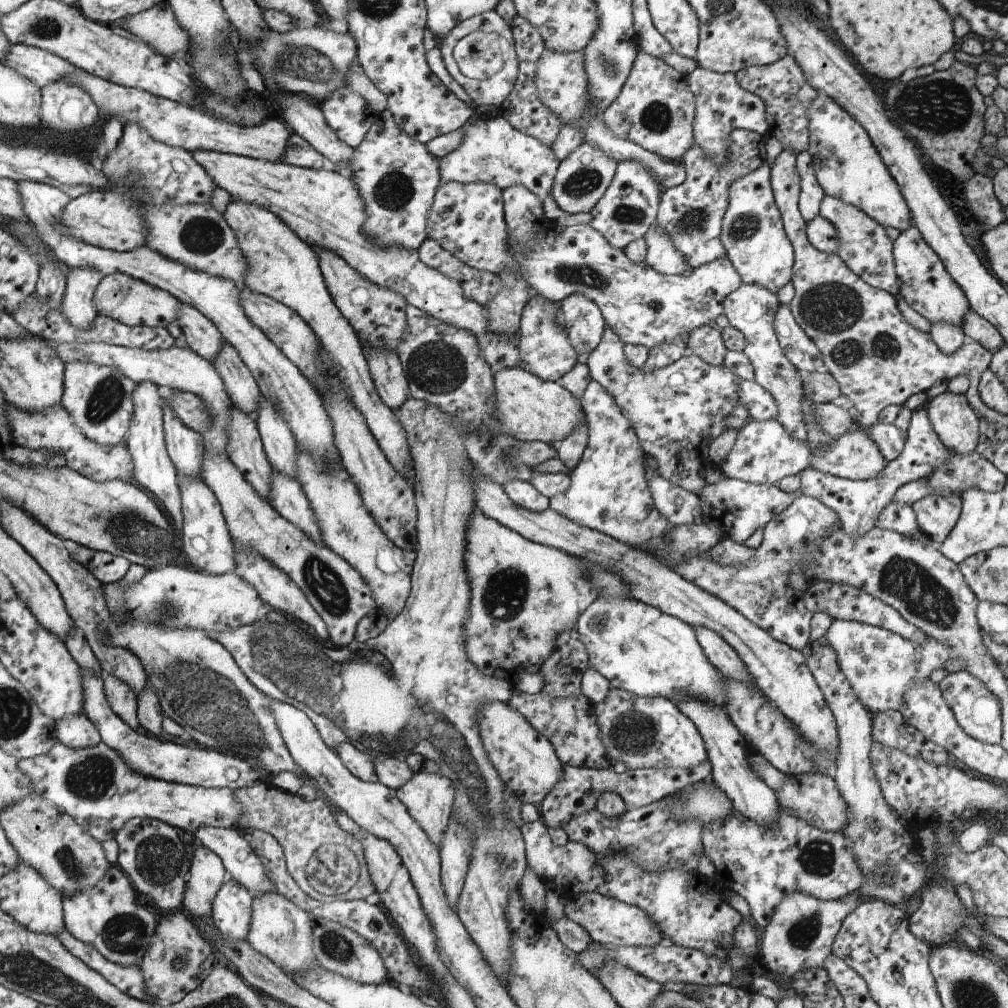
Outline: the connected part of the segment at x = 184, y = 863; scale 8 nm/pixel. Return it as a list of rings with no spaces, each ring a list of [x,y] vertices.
[[[134,817],[125,822],[115,839],[119,846],[117,865],[130,873],[141,897],[147,898],[160,913],[178,911],[182,906],[182,894],[185,894],[184,886],[187,884],[184,884],[184,876],[188,872],[191,858],[186,856],[176,827],[158,819]]]

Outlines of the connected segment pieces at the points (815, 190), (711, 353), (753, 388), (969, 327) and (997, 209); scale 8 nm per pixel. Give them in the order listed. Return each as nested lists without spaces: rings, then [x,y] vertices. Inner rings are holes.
[[[809,151],[798,153],[796,158],[795,167],[801,178],[798,206],[802,218],[807,223],[819,215],[819,208],[826,194],[817,181]]]
[[[704,325],[691,330],[685,342],[689,354],[696,355],[710,366],[724,366],[724,357],[728,350],[723,343],[721,332],[716,328]]]
[[[755,380],[740,382],[737,398],[747,408],[750,419],[765,421],[777,415],[777,404],[774,397]]]
[[[972,309],[966,313],[962,326],[968,340],[976,341],[992,354],[1005,345],[1005,340],[996,327]]]
[[[974,174],[964,184],[964,196],[966,196],[970,210],[986,226],[998,226],[1006,220],[1004,209],[992,190],[992,180],[988,176]]]

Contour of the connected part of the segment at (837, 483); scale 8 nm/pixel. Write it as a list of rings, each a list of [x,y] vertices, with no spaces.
[[[920,407],[911,411],[907,439],[902,452],[894,460],[889,461],[878,476],[871,476],[865,481],[857,481],[806,468],[800,472],[800,491],[802,494],[817,498],[826,506],[833,508],[842,522],[843,529],[849,535],[860,537],[875,526],[882,509],[892,502],[898,488],[910,481],[924,480],[929,477],[934,469],[943,467],[951,459],[949,454],[950,452],[933,429],[926,407]]]

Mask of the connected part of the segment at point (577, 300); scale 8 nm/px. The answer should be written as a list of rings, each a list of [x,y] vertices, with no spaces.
[[[573,294],[560,302],[564,318],[564,330],[577,355],[590,354],[600,344],[604,332],[605,317],[597,303],[585,296]]]

